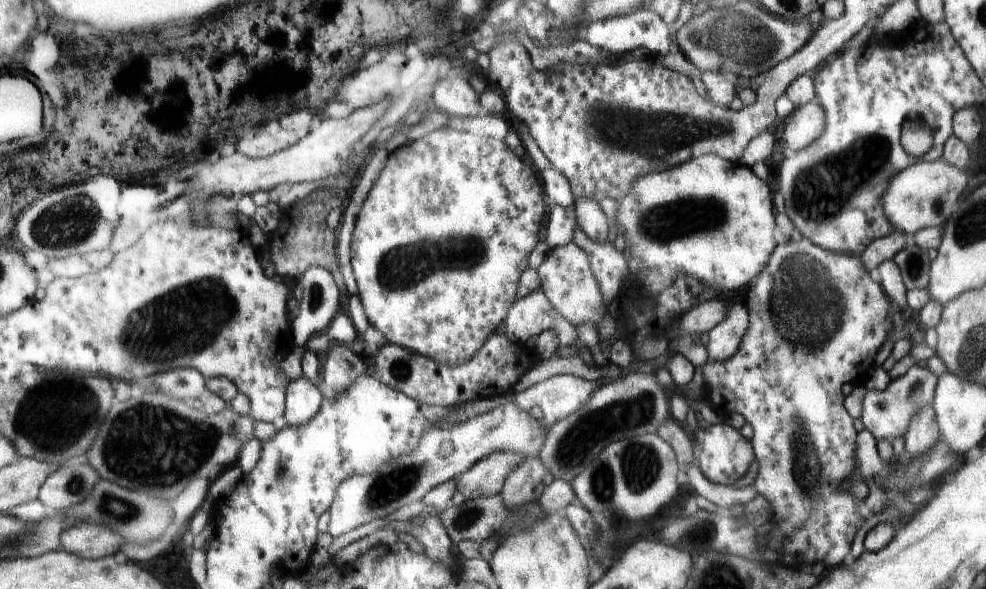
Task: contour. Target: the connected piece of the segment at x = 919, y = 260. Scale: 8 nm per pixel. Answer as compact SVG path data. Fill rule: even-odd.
M907 234L907 243L904 250L893 256L906 290L925 288L929 283L931 260L928 251L922 250L914 244L914 235Z

